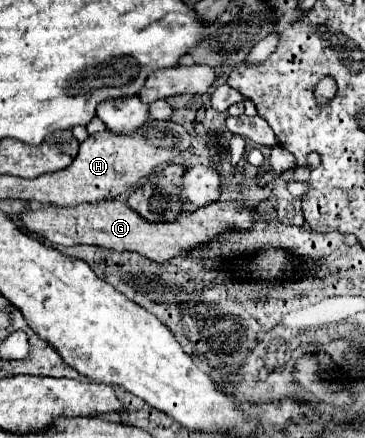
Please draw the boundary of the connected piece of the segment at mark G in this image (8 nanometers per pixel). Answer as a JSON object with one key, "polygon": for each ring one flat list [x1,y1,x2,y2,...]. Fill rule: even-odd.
{"polygon":[[105,200,95,204,85,203,77,207,41,205,39,209,29,209,21,213,19,219,27,231,37,233,57,245,89,243,89,245,101,245,117,251,137,251,147,259,163,263,175,255,187,255,187,251,193,245,205,243,229,227,249,229,253,223,253,213,251,209,237,203,215,201,195,211,183,211,171,223,151,223,143,219,137,211,133,211,129,205,116,200]]}

